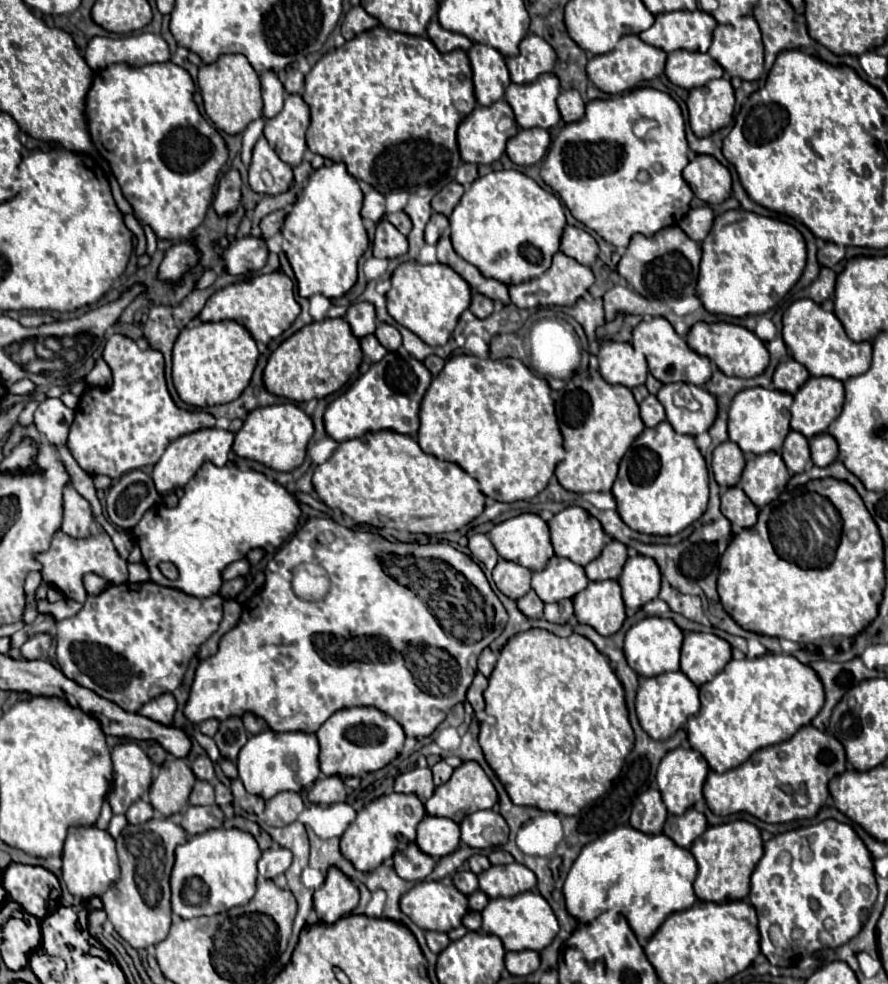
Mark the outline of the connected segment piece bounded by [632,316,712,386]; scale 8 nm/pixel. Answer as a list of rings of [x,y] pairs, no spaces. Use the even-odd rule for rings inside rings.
[[[648,318],[642,320],[636,328],[634,328],[634,336],[632,336],[632,346],[634,350],[642,352],[648,360],[648,368],[652,372],[654,378],[658,378],[662,384],[668,382],[686,382],[686,384],[696,384],[696,386],[704,386],[704,382],[710,378],[712,374],[712,364],[706,356],[694,352],[686,340],[682,336],[676,334],[676,330],[672,328],[672,324],[662,318]]]

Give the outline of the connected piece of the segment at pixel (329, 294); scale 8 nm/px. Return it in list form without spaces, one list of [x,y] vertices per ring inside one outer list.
[[[342,162],[312,172],[282,226],[282,250],[296,274],[300,296],[324,294],[326,298],[340,298],[354,286],[358,260],[370,244],[360,210],[362,190]]]

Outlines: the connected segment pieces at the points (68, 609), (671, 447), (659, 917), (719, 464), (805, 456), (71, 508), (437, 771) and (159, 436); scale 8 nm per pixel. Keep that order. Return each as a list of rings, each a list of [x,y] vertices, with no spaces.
[[[40,600],[38,602],[38,612],[42,614],[54,614],[56,620],[64,620],[70,618],[74,614],[78,614],[78,610],[82,608],[80,602],[74,600],[60,600],[60,602],[50,603],[48,600]]]
[[[664,420],[654,428],[646,428],[628,448],[626,456],[620,462],[618,478],[612,486],[612,494],[618,504],[620,518],[636,532],[644,534],[660,534],[672,536],[684,530],[690,522],[698,520],[708,506],[708,468],[706,460],[700,454],[696,442],[688,434],[678,434],[674,428]]]
[[[616,826],[614,830],[602,834],[600,838],[582,848],[580,856],[576,858],[566,876],[564,898],[568,912],[580,922],[594,922],[602,912],[616,910],[628,920],[630,928],[638,938],[650,938],[666,920],[666,916],[686,910],[698,900],[692,888],[694,878],[696,860],[690,850],[680,848],[678,844],[674,844],[672,838],[666,838],[666,834],[644,834],[640,830],[634,830],[632,826]]]
[[[726,440],[720,446],[716,446],[712,456],[712,472],[722,488],[730,488],[740,480],[744,464],[744,454],[736,442]]]
[[[790,430],[790,434],[786,436],[784,442],[784,450],[782,450],[782,458],[788,466],[788,470],[792,474],[802,472],[806,462],[810,460],[810,446],[808,446],[808,438],[796,430]]]
[[[68,482],[62,490],[64,496],[64,520],[62,530],[72,538],[86,538],[90,534],[92,510],[90,502],[76,492],[76,488]]]
[[[440,760],[438,764],[432,766],[432,772],[434,772],[434,786],[442,786],[444,782],[448,782],[448,778],[454,772],[454,768],[448,766],[444,760]]]
[[[112,334],[106,340],[102,358],[112,370],[112,386],[90,386],[84,390],[68,434],[72,456],[90,476],[106,474],[116,480],[130,470],[154,466],[172,440],[216,424],[216,418],[204,410],[190,412],[176,406],[166,386],[160,350],[150,346],[140,350],[130,336]]]

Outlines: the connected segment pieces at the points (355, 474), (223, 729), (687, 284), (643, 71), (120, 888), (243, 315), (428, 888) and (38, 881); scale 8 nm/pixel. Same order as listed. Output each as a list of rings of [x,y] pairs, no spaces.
[[[394,430],[366,432],[360,438],[342,442],[328,462],[314,468],[312,482],[320,500],[324,500],[330,508],[340,508],[358,524],[370,524],[376,528],[388,526],[428,536],[460,530],[470,520],[482,514],[486,500],[486,496],[478,488],[478,482],[470,474],[466,474],[458,464],[426,454],[414,438],[398,434]]]
[[[232,716],[232,718],[226,718],[220,722],[220,728],[214,736],[214,742],[218,744],[220,748],[220,756],[228,758],[228,760],[236,760],[240,748],[246,744],[248,736],[246,736],[246,728],[242,724],[242,718],[238,716]]]
[[[668,226],[666,230],[660,230],[650,238],[646,238],[644,234],[634,234],[630,246],[626,248],[618,262],[618,272],[644,298],[678,300],[696,294],[700,258],[702,258],[700,242],[690,242],[690,238],[682,234],[680,226]]]
[[[626,34],[620,38],[618,46],[612,52],[592,56],[588,60],[586,72],[588,72],[588,78],[594,82],[594,86],[600,88],[602,92],[622,94],[626,90],[632,90],[638,82],[652,80],[658,74],[662,74],[664,66],[666,66],[666,58],[668,58],[668,54],[664,50],[642,42],[640,36],[636,36],[636,34]]]
[[[150,818],[144,824],[128,824],[116,838],[116,850],[120,858],[120,880],[110,886],[104,896],[104,910],[116,932],[142,950],[150,944],[158,944],[168,936],[170,928],[170,870],[174,864],[174,848],[186,842],[186,832],[168,818]]]
[[[270,272],[254,276],[252,280],[244,280],[238,284],[230,284],[218,290],[208,298],[204,310],[200,312],[200,320],[218,322],[218,320],[236,320],[250,330],[256,342],[270,342],[278,338],[300,314],[300,304],[294,298],[294,282],[282,272]]]
[[[424,880],[402,896],[400,908],[420,928],[448,932],[460,926],[468,912],[468,898],[456,886]]]
[[[12,862],[2,874],[8,896],[38,920],[46,918],[60,906],[62,890],[58,878],[42,866],[26,866]]]

